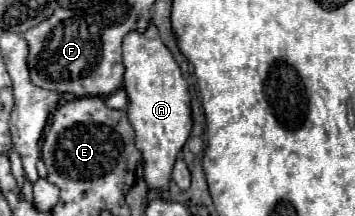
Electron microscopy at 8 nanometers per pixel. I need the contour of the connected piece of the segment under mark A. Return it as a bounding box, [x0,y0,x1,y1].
[122,21,192,189]

